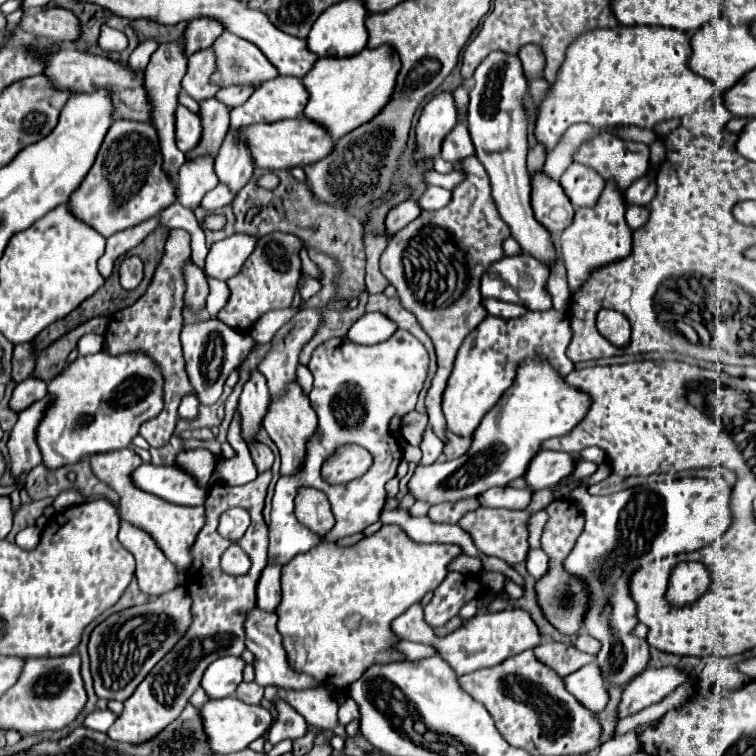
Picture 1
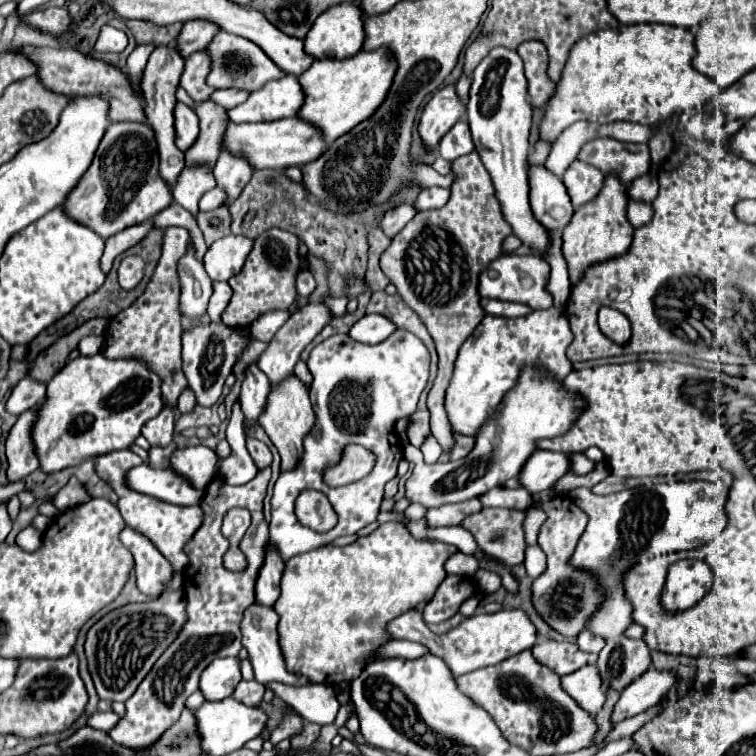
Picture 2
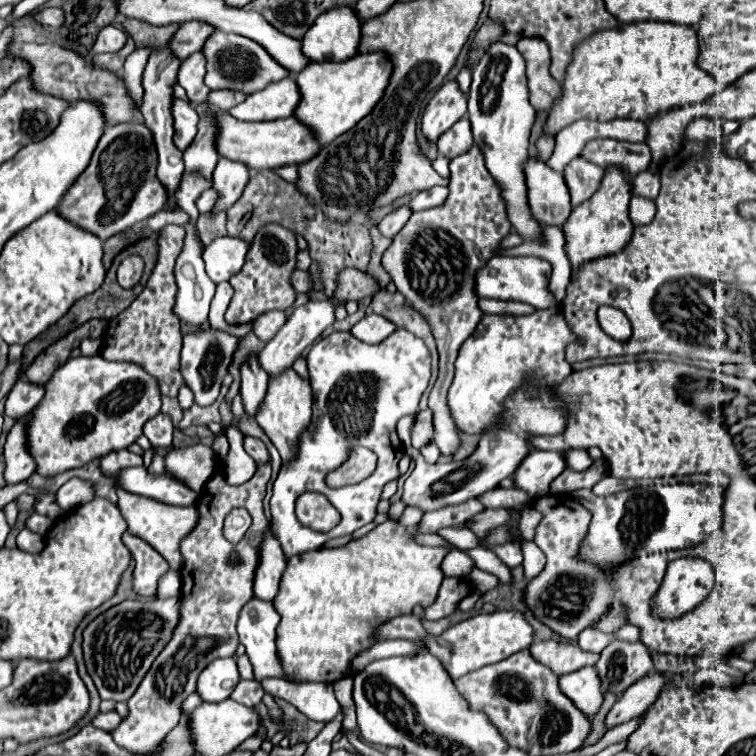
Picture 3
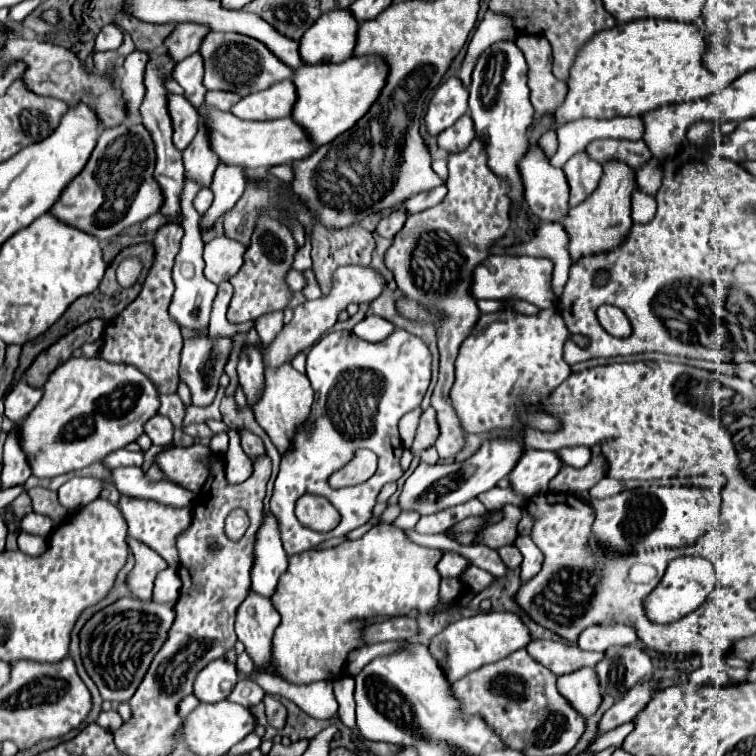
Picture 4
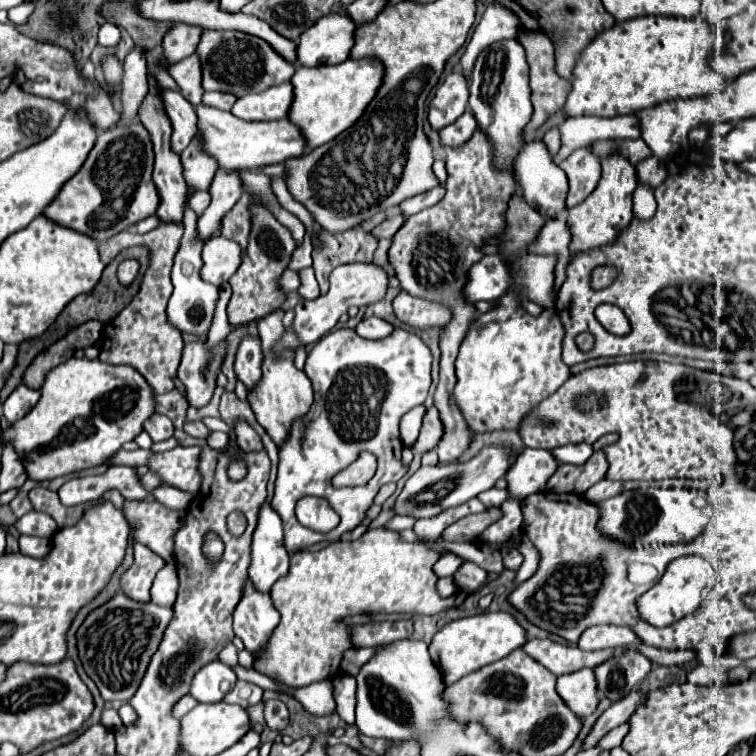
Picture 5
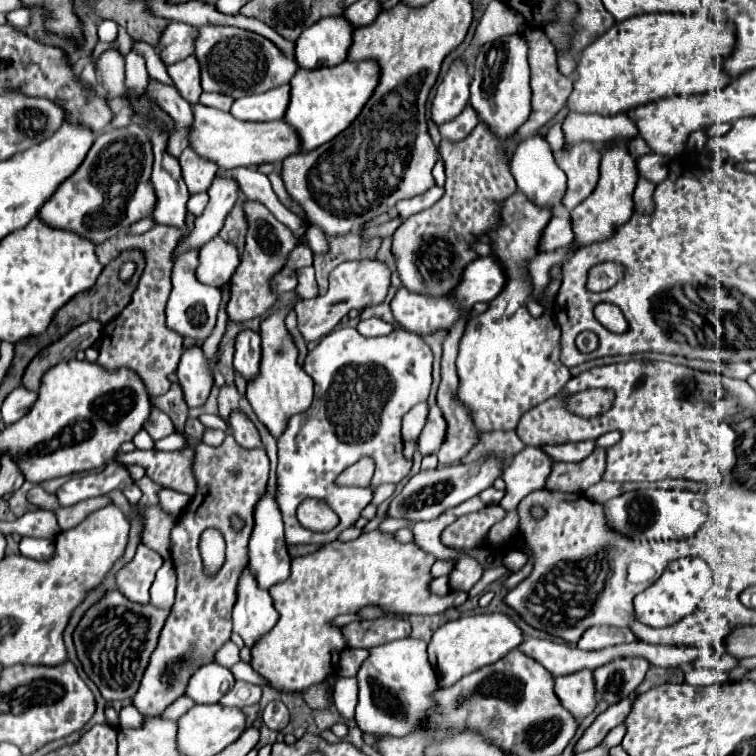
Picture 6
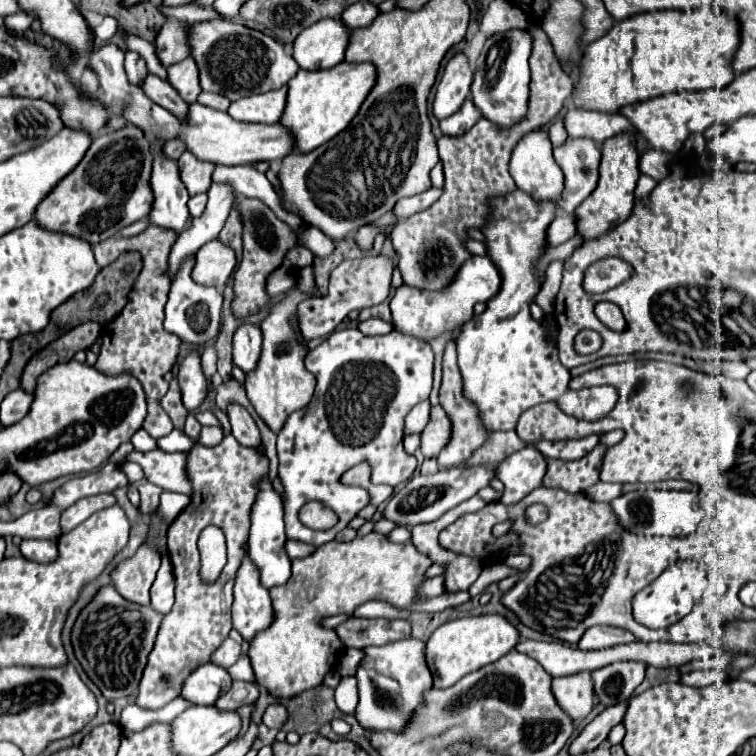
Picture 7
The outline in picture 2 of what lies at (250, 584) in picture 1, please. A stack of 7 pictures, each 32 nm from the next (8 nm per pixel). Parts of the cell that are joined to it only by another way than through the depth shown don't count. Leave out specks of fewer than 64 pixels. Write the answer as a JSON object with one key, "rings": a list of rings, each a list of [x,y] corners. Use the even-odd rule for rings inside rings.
{"rings":[[[262,468],[250,482],[242,486],[230,486],[222,478],[214,478],[206,486],[200,502],[204,520],[200,528],[194,532],[194,536],[184,544],[184,552],[188,556],[188,566],[184,572],[186,624],[178,632],[176,640],[156,660],[156,664],[142,680],[138,690],[132,694],[132,698],[126,702],[126,714],[110,730],[114,742],[124,744],[130,750],[138,752],[150,748],[180,718],[184,710],[184,700],[198,690],[200,672],[216,658],[238,656],[238,650],[242,648],[238,630],[240,616],[244,608],[254,602],[256,572],[264,562],[264,546],[268,542],[268,522],[262,512],[262,500],[266,496],[268,480],[270,468]],[[234,506],[246,508],[252,514],[252,524],[240,542],[240,550],[246,556],[248,566],[238,572],[232,572],[224,566],[224,554],[228,552],[230,544],[220,532],[224,514]]]}

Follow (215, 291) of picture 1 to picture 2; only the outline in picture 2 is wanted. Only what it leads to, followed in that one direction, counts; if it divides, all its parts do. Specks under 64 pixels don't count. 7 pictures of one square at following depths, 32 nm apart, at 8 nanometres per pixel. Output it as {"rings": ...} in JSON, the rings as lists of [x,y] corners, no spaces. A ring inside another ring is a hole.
{"rings":[[[214,282],[214,294],[208,306],[208,316],[210,322],[214,324],[222,324],[222,312],[226,310],[228,302],[232,298],[232,288],[228,282]]]}

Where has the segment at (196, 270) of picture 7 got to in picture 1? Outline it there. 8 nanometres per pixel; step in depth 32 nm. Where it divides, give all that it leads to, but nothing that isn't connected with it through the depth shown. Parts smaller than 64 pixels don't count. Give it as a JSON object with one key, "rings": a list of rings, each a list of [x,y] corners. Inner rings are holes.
{"rings":[[[232,234],[220,242],[214,242],[206,256],[206,274],[216,280],[228,280],[230,276],[236,276],[246,258],[252,254],[254,244],[256,238],[242,234]]]}

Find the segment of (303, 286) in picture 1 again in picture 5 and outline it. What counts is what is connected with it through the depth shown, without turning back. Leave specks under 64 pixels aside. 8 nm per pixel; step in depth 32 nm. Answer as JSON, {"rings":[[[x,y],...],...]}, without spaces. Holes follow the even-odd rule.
{"rings":[[[284,270],[284,274],[278,278],[278,284],[284,292],[296,292],[298,286],[300,286],[300,278],[298,278],[298,272],[294,270]]]}

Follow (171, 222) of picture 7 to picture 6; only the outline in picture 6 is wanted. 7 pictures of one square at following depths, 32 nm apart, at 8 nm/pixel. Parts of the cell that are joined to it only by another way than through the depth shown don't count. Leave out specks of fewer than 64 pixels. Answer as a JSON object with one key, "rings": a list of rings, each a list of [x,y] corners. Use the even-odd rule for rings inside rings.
{"rings":[[[150,124],[152,128],[152,146],[154,146],[154,170],[152,170],[152,186],[156,192],[156,206],[152,218],[156,224],[184,228],[186,226],[186,202],[190,198],[188,188],[180,176],[178,158],[168,156],[164,132],[158,124]]]}

